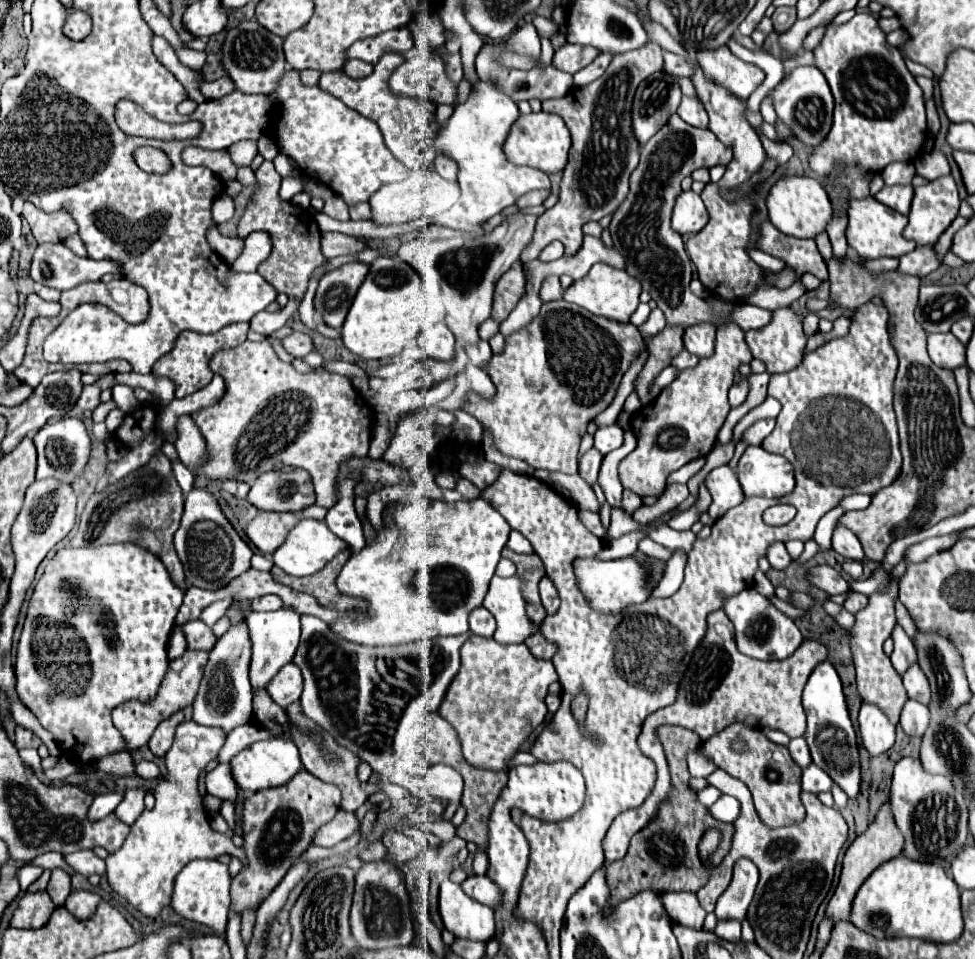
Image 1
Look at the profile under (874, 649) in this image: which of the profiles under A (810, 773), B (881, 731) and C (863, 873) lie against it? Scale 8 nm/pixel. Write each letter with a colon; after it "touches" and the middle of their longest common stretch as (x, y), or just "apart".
A: apart
B: touches (881, 710)
C: apart

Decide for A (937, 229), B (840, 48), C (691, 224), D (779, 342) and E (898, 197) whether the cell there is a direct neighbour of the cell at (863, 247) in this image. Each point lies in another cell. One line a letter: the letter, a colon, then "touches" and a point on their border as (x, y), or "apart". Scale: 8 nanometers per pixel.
A: touches (904, 236)
B: touches (858, 198)
C: apart
D: apart
E: touches (889, 207)

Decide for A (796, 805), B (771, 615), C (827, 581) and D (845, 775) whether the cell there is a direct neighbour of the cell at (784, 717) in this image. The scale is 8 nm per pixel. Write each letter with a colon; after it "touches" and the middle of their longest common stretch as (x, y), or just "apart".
A: touches (732, 724)
B: touches (754, 656)
C: apart
D: touches (802, 694)

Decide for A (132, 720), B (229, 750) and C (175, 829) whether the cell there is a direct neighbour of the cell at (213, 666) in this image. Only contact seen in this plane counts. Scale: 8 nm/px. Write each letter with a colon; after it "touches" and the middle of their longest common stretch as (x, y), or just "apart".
A: touches (201, 678)
B: touches (238, 726)
C: touches (209, 726)

